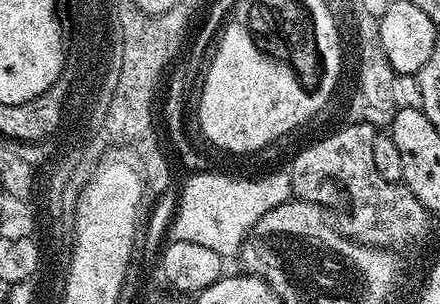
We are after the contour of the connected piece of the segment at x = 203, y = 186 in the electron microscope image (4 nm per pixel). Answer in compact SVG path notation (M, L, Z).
M225 173L221 179L198 179L195 174L188 180L185 187L180 188L180 200L176 207L176 214L171 222L171 235L177 241L191 241L198 245L205 245L213 249L222 257L236 256L246 235L271 209L275 209L280 203L288 203L291 199L291 188L288 174L269 175L266 179L233 179L232 174Z

